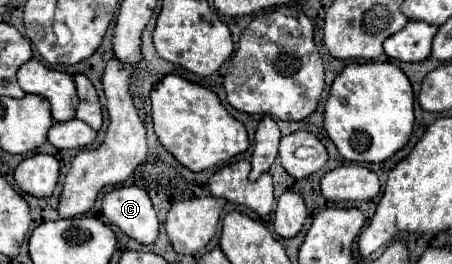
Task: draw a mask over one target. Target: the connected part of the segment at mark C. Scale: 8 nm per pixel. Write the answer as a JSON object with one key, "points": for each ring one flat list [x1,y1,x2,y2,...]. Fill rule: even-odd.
{"points":[[123,186,107,192,103,196,103,214,139,244,155,244,159,236,159,220,151,198,137,186]]}

